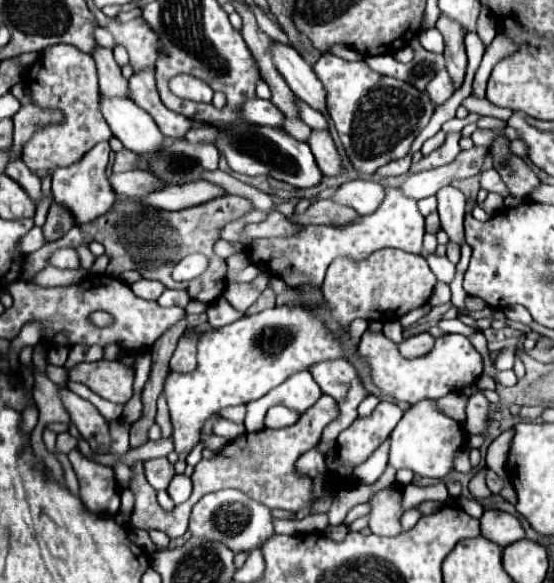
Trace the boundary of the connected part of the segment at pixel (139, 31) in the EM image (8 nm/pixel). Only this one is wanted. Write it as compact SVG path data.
M139 17L129 23L119 23L117 19L107 27L117 45L125 45L129 51L129 59L133 69L143 69L147 65L155 65L159 53L159 39L151 33L151 27Z

